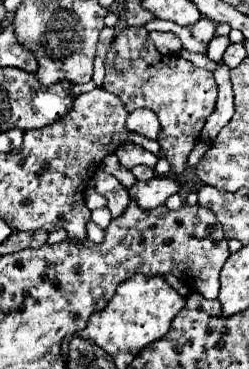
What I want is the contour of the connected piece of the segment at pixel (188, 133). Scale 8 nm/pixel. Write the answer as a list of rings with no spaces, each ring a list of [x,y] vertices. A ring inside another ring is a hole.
[[[125,27],[115,35],[107,51],[103,89],[115,93],[127,111],[151,109],[157,115],[161,125],[159,145],[167,155],[165,159],[173,165],[173,173],[183,173],[207,117],[215,111],[217,83],[213,73],[197,69],[177,55],[155,55],[155,45],[145,27]]]

